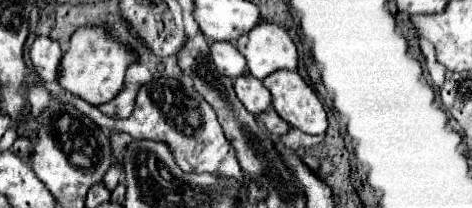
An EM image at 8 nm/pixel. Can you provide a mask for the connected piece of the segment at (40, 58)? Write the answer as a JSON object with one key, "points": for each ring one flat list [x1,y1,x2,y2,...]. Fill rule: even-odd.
{"points":[[40,36,34,40,34,44,30,48,30,56,32,56,32,62,34,62,40,78,46,84,56,84,58,82,58,70,62,64,62,56,64,56,60,44,46,38,46,36]]}

